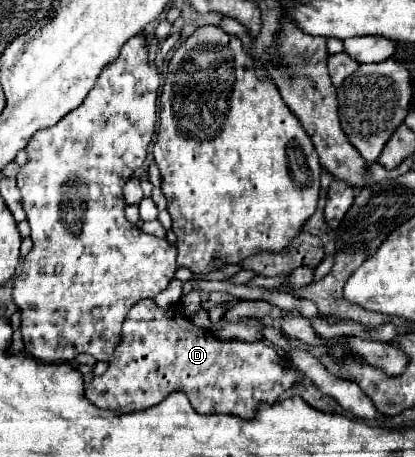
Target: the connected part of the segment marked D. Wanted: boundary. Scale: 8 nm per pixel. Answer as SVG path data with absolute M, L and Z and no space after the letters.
M153 299L139 301L123 323L123 339L115 349L107 371L87 383L85 395L99 409L131 413L161 403L169 393L187 393L191 405L199 413L231 413L251 417L259 403L275 403L279 395L295 385L295 373L285 365L279 351L266 341L217 341L209 331L193 325L185 313L175 309L161 309Z

